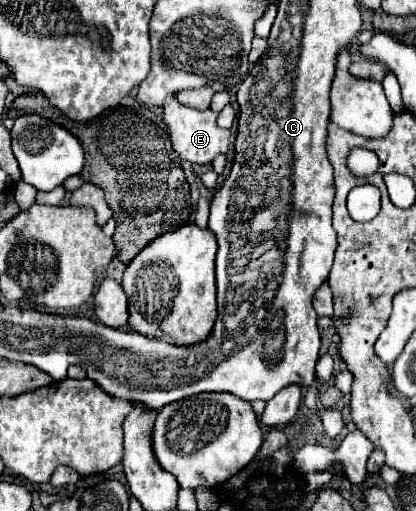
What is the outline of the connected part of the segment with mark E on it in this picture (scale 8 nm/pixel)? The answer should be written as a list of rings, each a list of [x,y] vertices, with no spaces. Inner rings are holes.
[[[175,94],[163,102],[163,122],[167,126],[167,136],[171,140],[173,150],[187,162],[199,164],[199,166],[211,166],[211,162],[219,154],[233,152],[235,146],[235,134],[233,130],[223,130],[217,126],[217,112],[213,110],[195,110],[189,106],[183,106]]]

